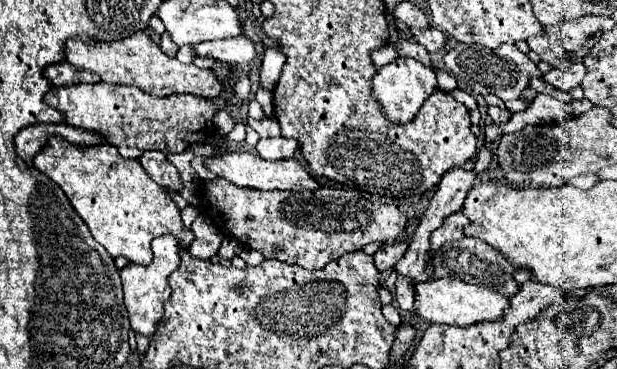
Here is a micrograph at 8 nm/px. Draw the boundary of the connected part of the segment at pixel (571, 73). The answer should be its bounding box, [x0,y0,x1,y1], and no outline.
[543,64,585,92]

